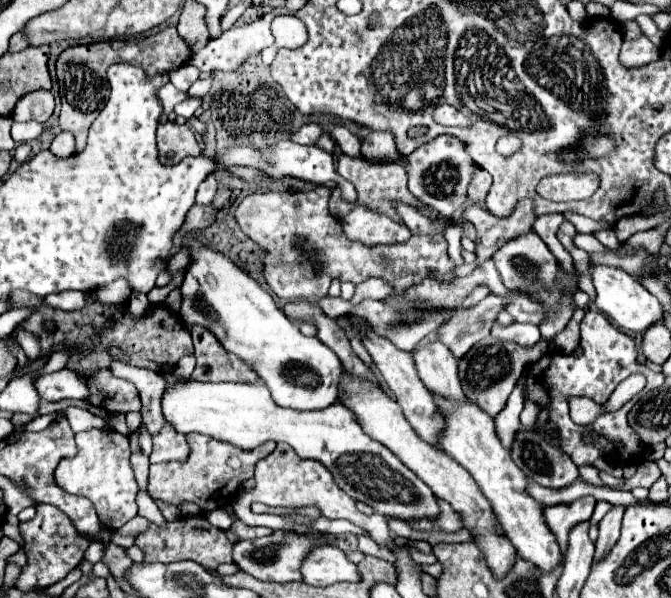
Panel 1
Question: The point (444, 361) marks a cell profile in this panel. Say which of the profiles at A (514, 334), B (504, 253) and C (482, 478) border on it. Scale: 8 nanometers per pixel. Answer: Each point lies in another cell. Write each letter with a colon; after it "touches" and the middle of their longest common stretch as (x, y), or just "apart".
A: apart
B: apart
C: touches (448, 399)

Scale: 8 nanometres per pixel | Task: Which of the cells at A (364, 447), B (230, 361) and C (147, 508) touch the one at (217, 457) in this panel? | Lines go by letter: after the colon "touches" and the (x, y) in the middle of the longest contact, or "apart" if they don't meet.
A: touches (222, 440)
B: apart
C: touches (149, 495)

